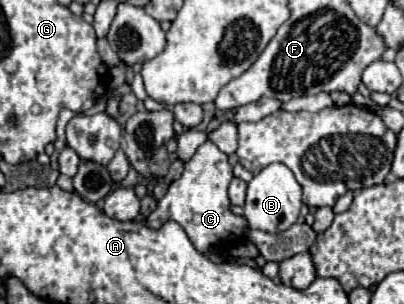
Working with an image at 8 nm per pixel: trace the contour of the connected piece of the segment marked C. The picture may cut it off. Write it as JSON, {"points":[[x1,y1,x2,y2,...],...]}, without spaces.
{"points":[[207,140,197,148,193,158,185,162,183,174,169,184,167,194,161,200,157,200,157,208,147,216,145,224,157,230,169,220,177,222,201,254,209,254,211,248,243,244,247,232,247,220,231,212,231,200,227,196,231,178,233,170,227,160,227,154]]}

